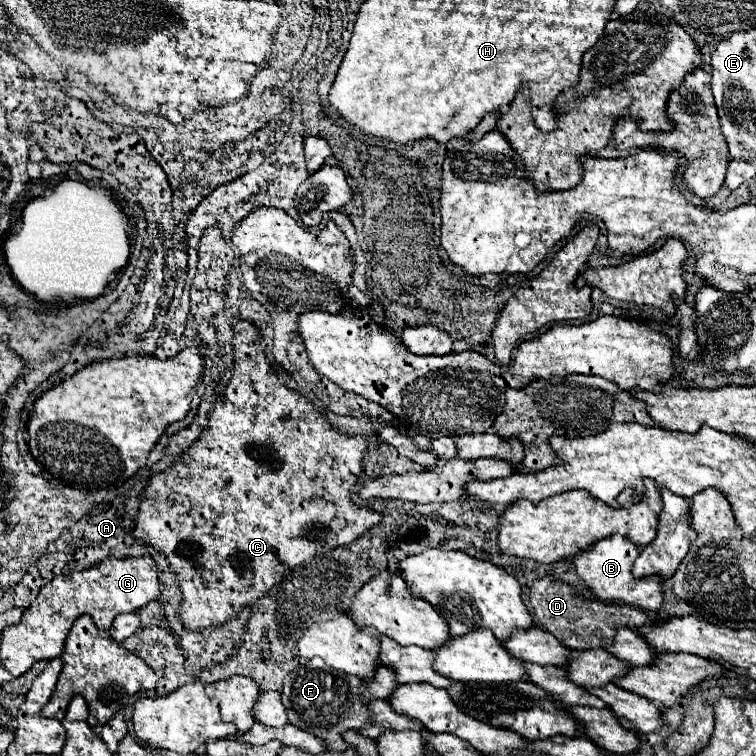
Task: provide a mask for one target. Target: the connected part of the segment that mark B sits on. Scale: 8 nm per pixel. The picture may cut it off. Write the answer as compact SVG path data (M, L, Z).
M612 535L606 537L598 543L594 543L590 549L580 551L578 555L570 557L578 577L586 583L588 591L606 603L628 603L628 605L636 605L642 611L656 611L662 605L662 585L660 579L656 577L648 577L648 579L634 579L632 575L632 567L638 555L638 547L632 545L626 537L622 535Z

